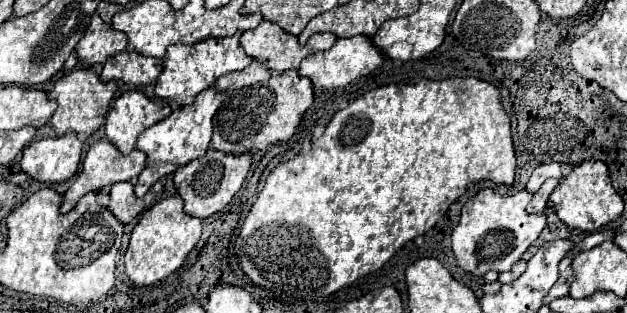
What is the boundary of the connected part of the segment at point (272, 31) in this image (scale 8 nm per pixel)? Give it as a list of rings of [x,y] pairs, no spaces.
[[[262,21],[256,29],[252,31],[244,31],[240,35],[240,47],[246,51],[248,57],[252,57],[254,61],[262,61],[266,63],[266,67],[270,71],[286,71],[286,69],[298,69],[300,61],[312,53],[318,53],[318,51],[326,51],[330,49],[334,43],[336,43],[338,37],[332,37],[330,33],[316,33],[308,39],[306,45],[300,45],[298,39],[294,35],[288,35],[286,31],[280,31],[280,27],[276,27],[274,23],[268,23],[268,21]]]

